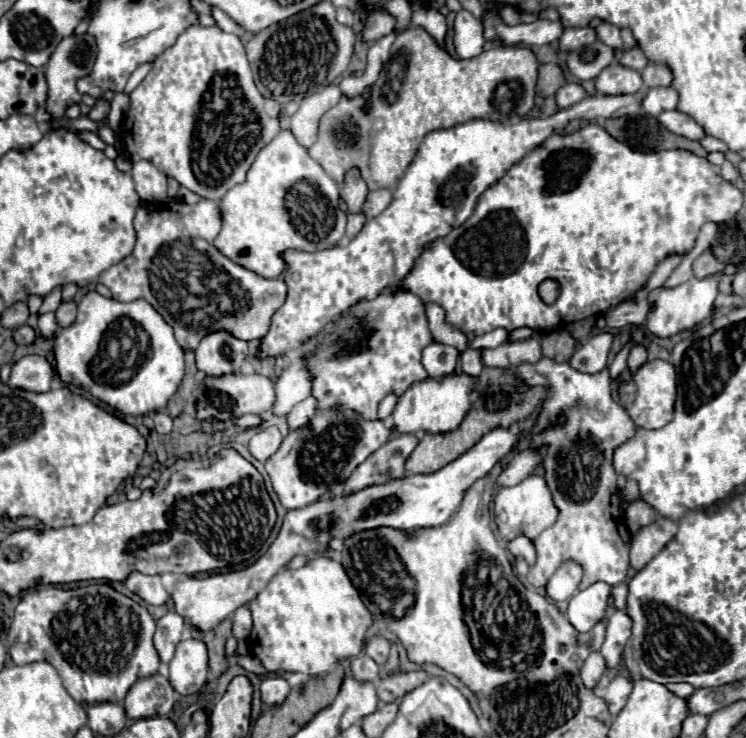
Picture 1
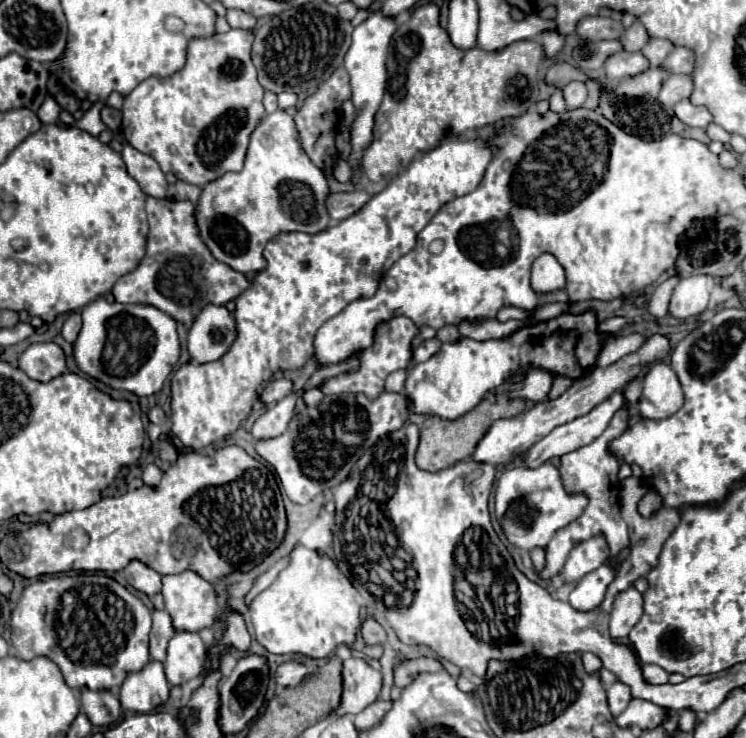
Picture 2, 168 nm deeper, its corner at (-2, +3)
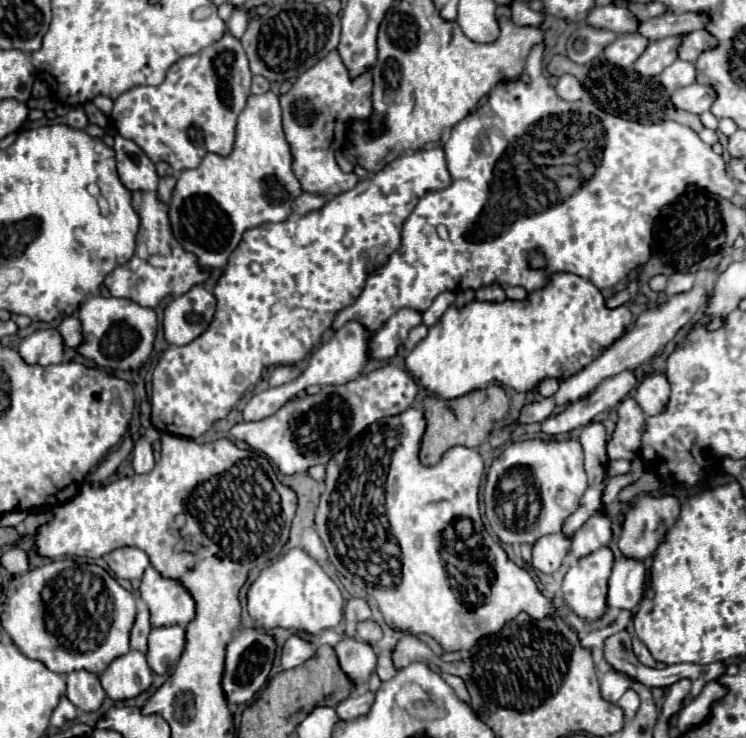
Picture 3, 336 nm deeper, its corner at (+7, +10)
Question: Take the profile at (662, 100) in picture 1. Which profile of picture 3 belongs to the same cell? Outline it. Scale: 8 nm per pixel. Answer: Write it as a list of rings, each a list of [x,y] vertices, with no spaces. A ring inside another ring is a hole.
[[[680,58],[660,74],[660,84],[668,92],[674,92],[674,90],[678,90],[682,86],[688,86],[688,84],[694,84],[694,82],[696,82],[694,64],[692,62],[684,62]]]

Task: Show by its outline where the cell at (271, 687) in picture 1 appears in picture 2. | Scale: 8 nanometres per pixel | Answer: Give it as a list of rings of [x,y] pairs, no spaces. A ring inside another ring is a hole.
[[[287,661],[287,663],[277,667],[273,679],[281,687],[297,687],[305,675],[307,675],[307,667],[305,665],[295,663],[295,661]]]

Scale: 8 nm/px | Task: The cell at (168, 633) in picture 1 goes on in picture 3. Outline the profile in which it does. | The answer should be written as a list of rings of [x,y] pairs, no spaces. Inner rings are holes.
[[[140,608],[134,620],[134,626],[130,630],[130,648],[144,652],[148,648],[148,634],[150,634],[152,626],[150,626],[150,614],[148,608]]]

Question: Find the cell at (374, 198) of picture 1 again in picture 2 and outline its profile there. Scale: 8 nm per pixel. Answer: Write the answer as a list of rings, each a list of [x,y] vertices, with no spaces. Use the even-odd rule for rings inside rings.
[[[349,191],[349,193],[333,193],[329,195],[329,201],[327,201],[327,209],[329,209],[329,215],[333,217],[335,223],[355,215],[373,195],[369,195],[367,191]]]

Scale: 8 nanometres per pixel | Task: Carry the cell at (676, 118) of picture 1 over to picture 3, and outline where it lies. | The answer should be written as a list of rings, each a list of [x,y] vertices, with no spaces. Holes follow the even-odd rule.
[[[690,84],[684,88],[678,88],[672,94],[672,102],[676,108],[692,112],[692,114],[702,114],[706,110],[710,110],[710,106],[716,100],[716,92],[712,86],[704,86],[704,84]]]

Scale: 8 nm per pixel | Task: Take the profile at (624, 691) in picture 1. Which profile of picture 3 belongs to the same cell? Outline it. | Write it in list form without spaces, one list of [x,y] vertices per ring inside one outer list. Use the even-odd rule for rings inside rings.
[[[606,672],[602,682],[600,682],[600,690],[604,700],[608,702],[618,702],[620,696],[630,688],[630,680],[620,674],[620,672]]]

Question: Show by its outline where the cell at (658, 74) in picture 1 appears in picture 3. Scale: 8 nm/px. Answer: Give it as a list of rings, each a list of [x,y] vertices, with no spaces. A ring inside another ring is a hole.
[[[696,30],[696,32],[690,32],[690,34],[684,34],[684,40],[682,40],[682,46],[678,50],[678,56],[682,60],[688,60],[688,62],[696,62],[696,58],[706,52],[706,50],[712,50],[718,46],[718,40],[708,32],[708,30]]]

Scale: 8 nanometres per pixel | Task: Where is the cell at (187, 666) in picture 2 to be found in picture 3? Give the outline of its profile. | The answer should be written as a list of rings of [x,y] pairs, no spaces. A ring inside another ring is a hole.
[[[164,626],[152,628],[148,634],[148,666],[156,674],[164,674],[170,666],[174,666],[184,650],[184,628],[180,626]]]

